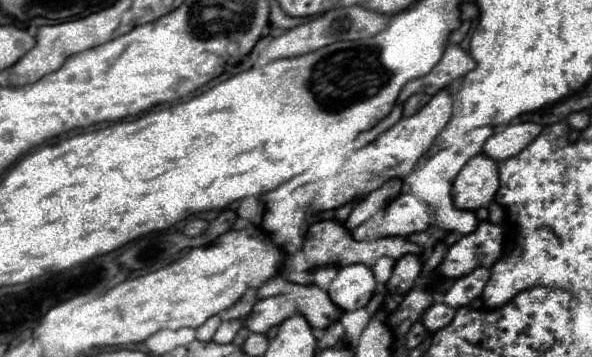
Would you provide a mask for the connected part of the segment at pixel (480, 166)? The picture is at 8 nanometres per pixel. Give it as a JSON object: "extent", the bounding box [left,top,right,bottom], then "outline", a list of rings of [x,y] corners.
{"extent":[452,155,500,211],"outline":[[[476,155],[458,173],[452,187],[452,199],[458,209],[476,211],[494,201],[498,187],[500,177],[496,161],[486,155]]]}

